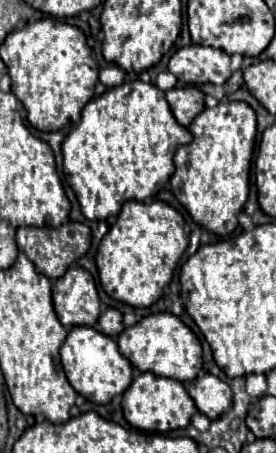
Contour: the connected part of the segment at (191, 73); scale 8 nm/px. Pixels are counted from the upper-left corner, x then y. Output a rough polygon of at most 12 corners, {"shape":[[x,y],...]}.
{"shape":[[187,45],[169,71],[181,83],[223,85],[231,77],[221,49]]}

